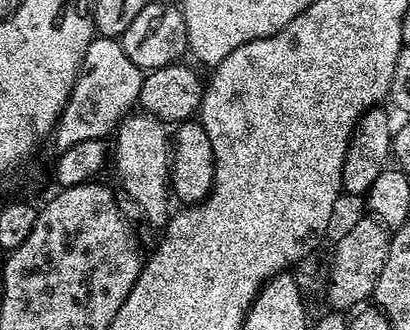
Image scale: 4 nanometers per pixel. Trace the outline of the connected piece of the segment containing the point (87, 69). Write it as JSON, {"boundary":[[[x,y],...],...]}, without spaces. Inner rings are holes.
{"boundary":[[[108,36],[95,38],[84,54],[82,68],[72,86],[72,94],[64,106],[62,117],[58,119],[58,125],[54,127],[53,151],[59,153],[72,150],[72,146],[80,142],[105,141],[137,105],[143,75],[143,69],[138,68],[136,62],[128,58],[128,54],[124,54],[117,39]]]}

